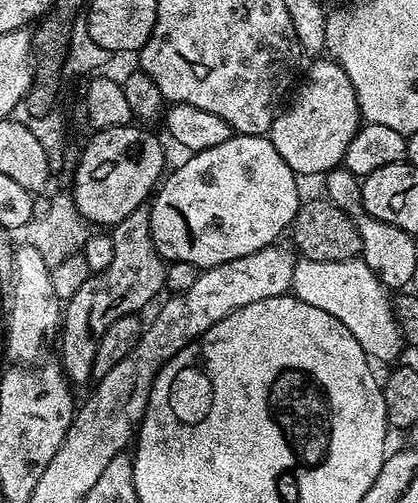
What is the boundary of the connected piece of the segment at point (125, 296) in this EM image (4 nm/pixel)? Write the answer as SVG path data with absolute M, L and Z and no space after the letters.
M146 209L134 210L125 220L121 220L110 231L109 237L113 244L113 260L108 270L98 271L94 276L83 279L81 288L77 288L65 302L61 314L61 335L63 334L63 362L61 369L67 375L68 383L76 387L83 386L95 374L97 348L101 348L103 333L109 329L121 316L135 314L142 306L147 306L164 289L167 280L167 266L164 259L159 257L157 248L151 239L151 216Z

